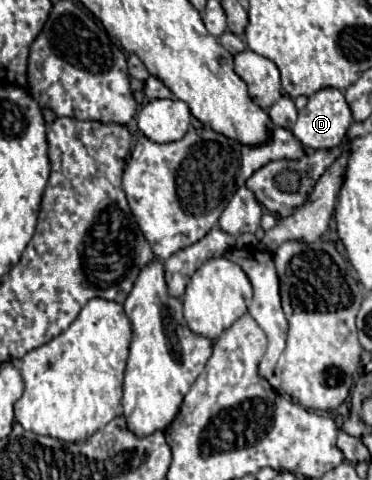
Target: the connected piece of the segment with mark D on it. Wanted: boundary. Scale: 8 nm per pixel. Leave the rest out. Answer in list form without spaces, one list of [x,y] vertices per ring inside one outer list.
[[[321,89],[309,97],[309,103],[299,111],[299,119],[293,127],[293,135],[311,149],[333,149],[343,141],[343,133],[347,133],[347,125],[351,125],[351,109],[339,89]]]

